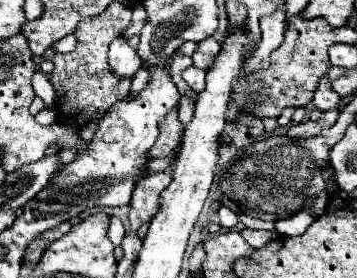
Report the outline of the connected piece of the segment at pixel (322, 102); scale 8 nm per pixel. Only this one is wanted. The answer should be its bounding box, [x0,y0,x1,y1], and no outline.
[313,76,341,112]

